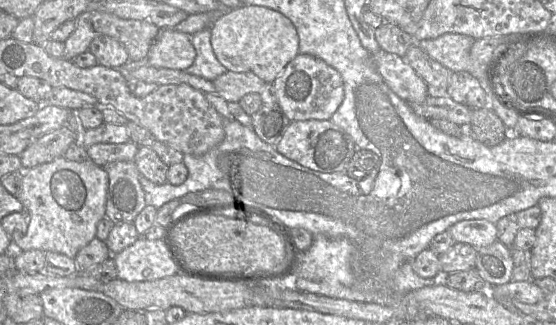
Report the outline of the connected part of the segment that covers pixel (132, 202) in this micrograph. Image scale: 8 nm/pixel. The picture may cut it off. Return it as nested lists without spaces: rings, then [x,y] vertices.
[[[115,161],[103,168],[108,175],[105,216],[114,224],[133,222],[146,206],[135,162]]]

